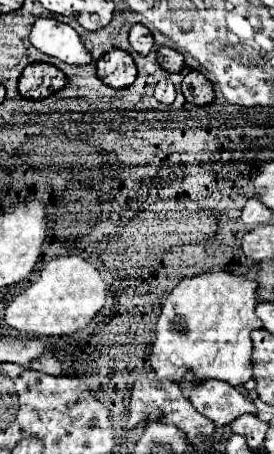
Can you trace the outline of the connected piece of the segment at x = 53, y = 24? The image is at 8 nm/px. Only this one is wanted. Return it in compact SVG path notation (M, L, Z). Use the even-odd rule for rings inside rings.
M37 19L31 29L33 47L41 49L45 55L57 57L67 65L89 65L91 53L81 43L77 31L55 19Z

